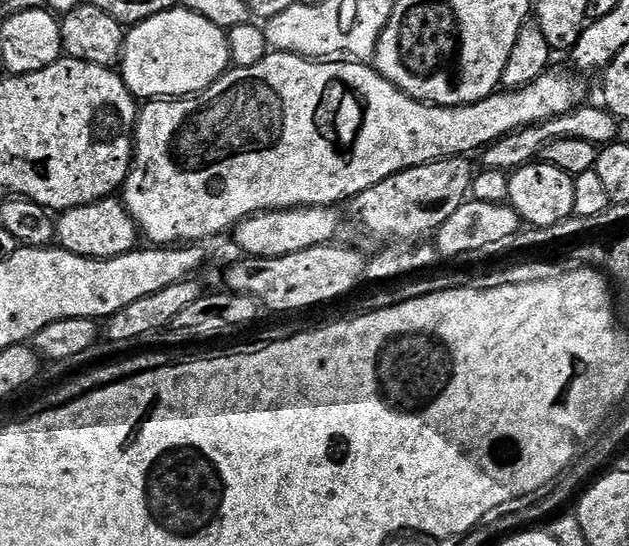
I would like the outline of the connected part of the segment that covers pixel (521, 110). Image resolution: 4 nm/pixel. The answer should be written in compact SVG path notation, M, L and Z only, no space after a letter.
M275 51L274 54L267 54L261 61L257 61L257 65L249 65L248 67L236 67L232 66L228 71L222 75L220 79L213 85L209 85L204 91L198 91L196 95L189 95L186 97L164 97L162 99L153 99L144 102L142 106L138 108L137 118L135 120L135 150L131 157L131 168L127 174L127 180L123 182L121 188L121 198L124 206L127 207L127 212L131 214L131 219L135 223L135 226L139 228L142 238L151 245L195 245L200 241L199 239L211 239L214 235L219 235L222 231L230 232L234 228L236 223L241 222L243 219L248 219L251 215L256 215L262 211L288 211L291 207L330 207L334 208L335 203L346 204L348 201L355 198L356 195L365 193L365 189L369 189L373 185L377 185L381 181L385 181L385 177L389 177L393 173L401 173L405 169L410 167L416 167L417 165L425 165L426 163L432 163L438 159L452 159L454 155L462 155L464 157L470 156L470 151L478 152L480 149L486 149L495 143L499 139L504 139L506 135L510 135L512 131L521 131L524 127L534 127L541 123L547 123L550 119L556 119L559 115L568 115L570 111L575 110L577 107L584 106L585 100L583 99L587 95L587 87L583 84L584 76L576 73L574 70L568 69L568 71L555 71L556 69L548 69L541 77L537 77L537 81L533 81L529 85L524 87L516 87L514 89L500 89L495 94L485 97L485 101L477 101L473 105L465 105L464 107L435 107L432 103L419 103L413 97L409 97L401 89L397 89L393 84L388 81L385 76L379 74L375 70L374 66L368 65L363 61L316 61L314 59L304 59L302 55L291 55L287 51Z

